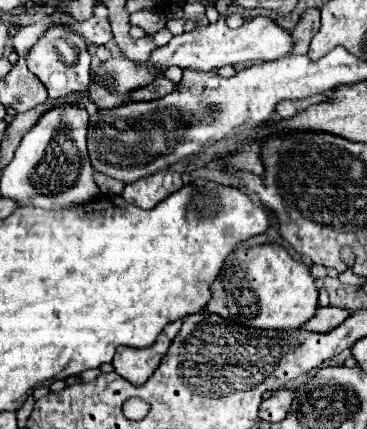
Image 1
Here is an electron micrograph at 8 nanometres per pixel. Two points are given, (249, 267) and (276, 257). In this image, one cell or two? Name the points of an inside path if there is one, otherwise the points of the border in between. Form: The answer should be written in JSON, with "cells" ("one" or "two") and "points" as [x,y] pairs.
{"cells":"one","points":[[268,253]]}

